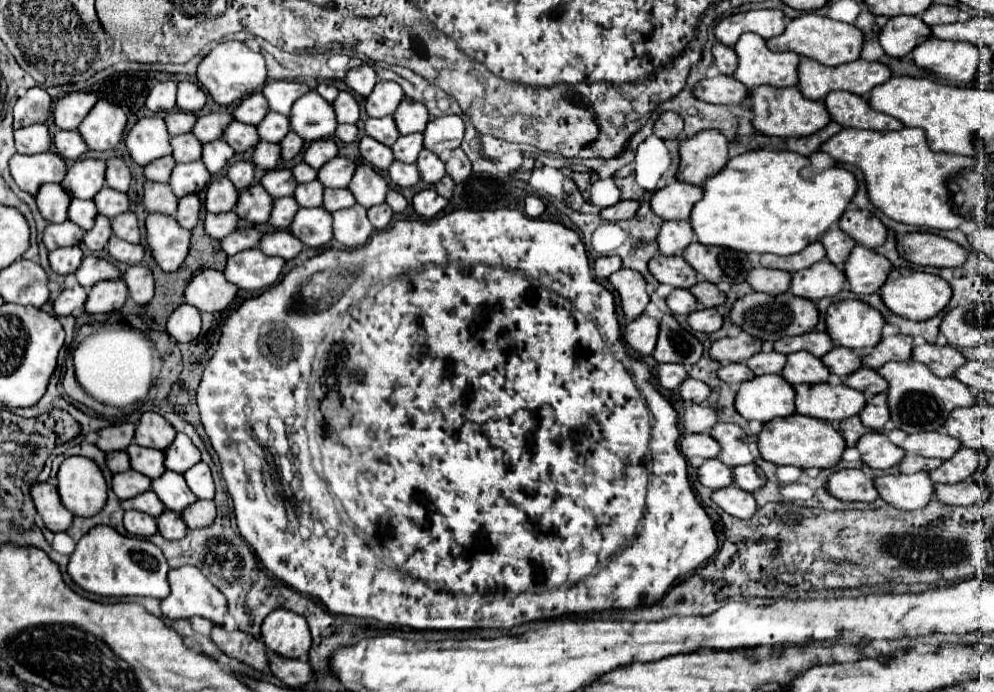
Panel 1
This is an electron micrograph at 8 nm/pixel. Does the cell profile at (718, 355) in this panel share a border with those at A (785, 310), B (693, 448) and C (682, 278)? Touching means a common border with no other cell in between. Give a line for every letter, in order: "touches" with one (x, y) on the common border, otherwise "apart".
A: touches (752, 335)
B: apart
C: apart

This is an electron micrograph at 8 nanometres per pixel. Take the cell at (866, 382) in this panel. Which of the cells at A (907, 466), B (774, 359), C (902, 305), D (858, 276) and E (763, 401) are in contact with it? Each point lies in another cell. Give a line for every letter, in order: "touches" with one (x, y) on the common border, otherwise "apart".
A: apart
B: apart
C: apart
D: apart
E: apart

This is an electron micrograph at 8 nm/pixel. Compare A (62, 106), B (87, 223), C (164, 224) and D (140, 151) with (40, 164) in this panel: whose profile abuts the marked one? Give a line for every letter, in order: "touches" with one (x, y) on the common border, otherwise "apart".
A: apart
B: apart
C: apart
D: apart

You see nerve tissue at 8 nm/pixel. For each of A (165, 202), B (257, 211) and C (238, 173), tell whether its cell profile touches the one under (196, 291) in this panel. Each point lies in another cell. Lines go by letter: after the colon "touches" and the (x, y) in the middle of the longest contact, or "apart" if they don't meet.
A: apart
B: apart
C: apart

